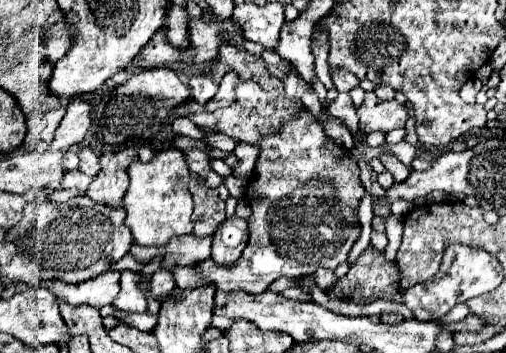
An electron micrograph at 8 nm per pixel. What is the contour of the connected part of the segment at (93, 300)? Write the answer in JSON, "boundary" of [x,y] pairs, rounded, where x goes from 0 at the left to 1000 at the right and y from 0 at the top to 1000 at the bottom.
{"boundary":[[[208,771],[160,805],[125,805],[117,793],[101,793],[85,799],[85,810],[93,810],[109,839],[132,850],[144,867],[176,861],[184,873],[204,873],[211,861],[223,861],[235,827],[235,771]]]}

